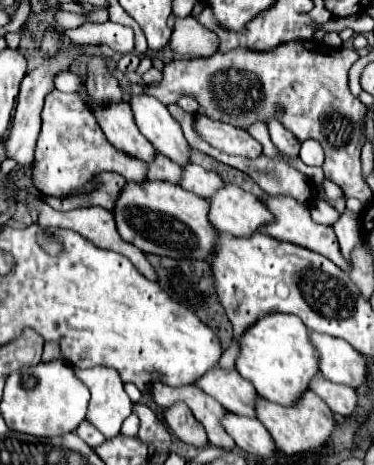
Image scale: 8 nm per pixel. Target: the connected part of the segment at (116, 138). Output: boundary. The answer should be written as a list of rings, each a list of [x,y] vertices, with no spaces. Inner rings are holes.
[[[111,104],[105,108],[91,108],[103,134],[113,144],[115,150],[139,158],[143,162],[151,162],[155,158],[155,148],[151,142],[139,132],[133,112],[127,104]]]

